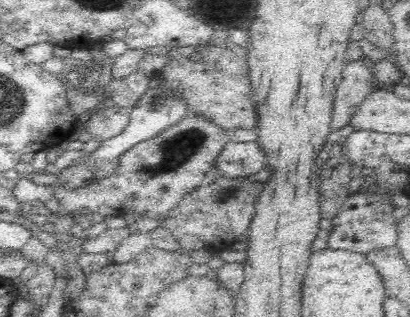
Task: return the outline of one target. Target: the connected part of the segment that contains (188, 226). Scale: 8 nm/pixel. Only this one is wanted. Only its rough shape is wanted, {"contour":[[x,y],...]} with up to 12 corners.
{"contour":[[219,174],[161,220],[187,251],[232,248],[263,183]]}

